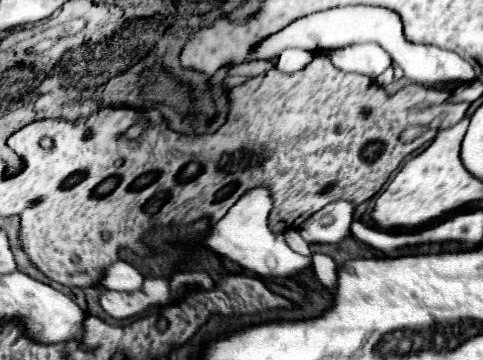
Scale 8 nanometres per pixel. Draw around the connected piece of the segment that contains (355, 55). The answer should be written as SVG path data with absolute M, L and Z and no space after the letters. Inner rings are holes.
M352 44L342 50L326 52L326 56L342 72L364 74L372 80L392 64L390 56L384 50L380 50L380 46L376 44Z

